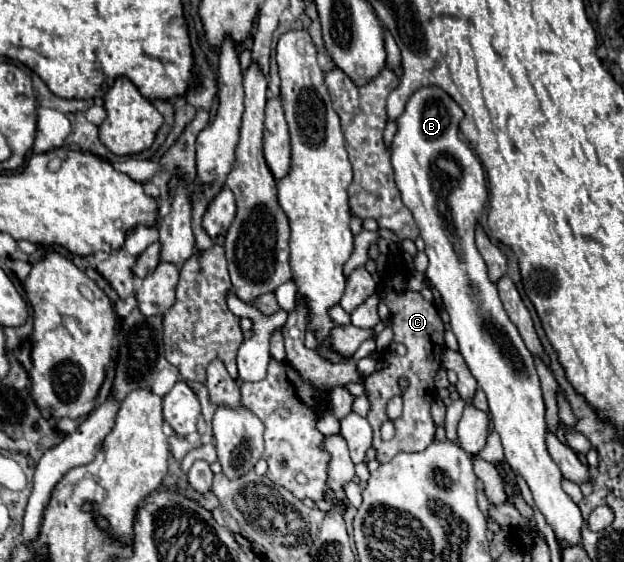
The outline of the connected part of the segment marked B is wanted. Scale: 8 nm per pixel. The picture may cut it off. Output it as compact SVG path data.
M421 87L415 91L397 119L399 129L391 143L395 181L427 245L429 267L425 275L441 293L445 311L451 317L451 329L459 341L459 353L487 395L493 425L505 449L505 461L529 485L535 507L555 531L557 543L581 545L581 511L563 491L563 475L547 453L545 403L533 355L505 313L497 285L487 277L487 265L475 245L475 225L483 211L487 189L481 161L459 135L461 119L461 107L443 89Z

